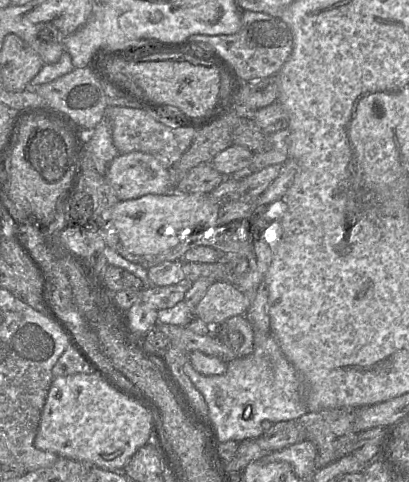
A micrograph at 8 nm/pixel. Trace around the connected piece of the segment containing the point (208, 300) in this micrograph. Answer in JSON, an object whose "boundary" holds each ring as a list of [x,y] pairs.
{"boundary":[[[215,281],[194,309],[195,317],[208,325],[218,326],[227,319],[245,315],[249,298],[228,281]]]}

